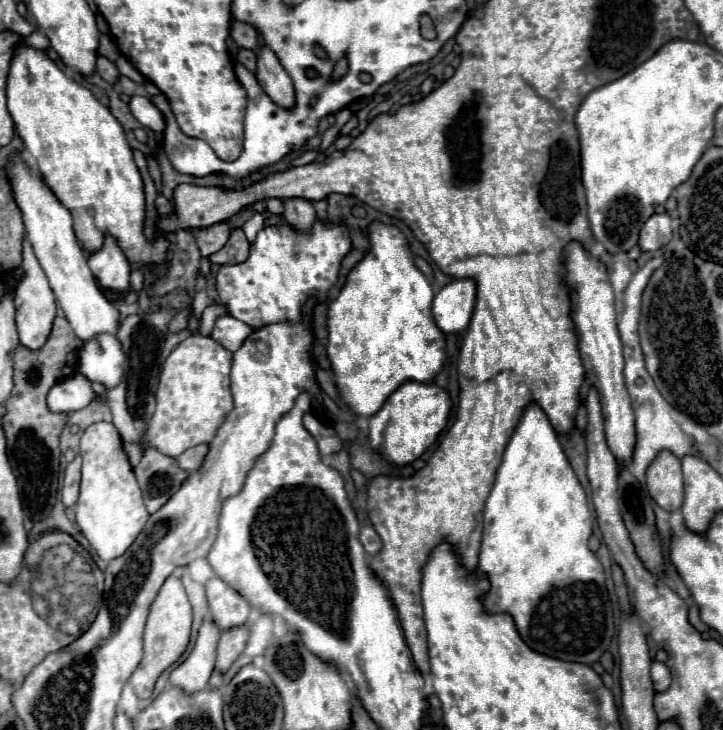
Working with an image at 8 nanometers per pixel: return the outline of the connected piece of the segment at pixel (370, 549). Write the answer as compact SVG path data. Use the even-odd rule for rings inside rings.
M367 525L367 527L361 527L361 533L359 533L359 539L361 539L361 543L363 543L363 547L365 547L365 551L369 553L369 555L377 555L379 551L381 551L381 537L377 535L377 531L371 527L371 525Z

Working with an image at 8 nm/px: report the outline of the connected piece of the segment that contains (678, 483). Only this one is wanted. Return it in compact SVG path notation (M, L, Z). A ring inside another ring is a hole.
M661 451L647 469L647 491L665 511L677 511L683 503L681 461L669 451Z

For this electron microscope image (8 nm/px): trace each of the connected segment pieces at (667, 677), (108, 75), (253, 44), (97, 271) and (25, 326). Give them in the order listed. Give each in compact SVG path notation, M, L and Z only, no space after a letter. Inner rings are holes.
M653 661L653 665L651 665L651 679L653 679L655 691L665 691L671 685L671 673L669 673L667 665Z
M99 57L97 59L97 73L107 81L107 83L115 83L119 79L119 71L115 67L113 61L109 61L107 57Z
M235 21L231 27L231 37L237 43L237 47L243 47L243 49L257 49L259 47L259 35L247 23Z
M107 235L103 247L99 251L95 251L93 255L89 255L89 267L91 267L97 283L103 289L109 289L115 293L129 291L131 267L113 237Z
M29 241L23 243L23 263L21 263L21 281L17 283L15 289L15 307L17 307L17 331L19 331L19 339L21 345L29 347L29 349L41 349L43 343L47 341L51 327L53 327L53 319L55 319L55 297L53 291L49 287L49 281L45 277L45 271L41 269L33 247Z

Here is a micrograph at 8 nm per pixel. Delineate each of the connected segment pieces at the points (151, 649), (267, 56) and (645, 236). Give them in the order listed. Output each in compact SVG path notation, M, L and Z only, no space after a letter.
M171 575L163 583L161 591L157 593L157 597L155 597L155 601L151 605L151 613L149 613L147 625L145 625L145 655L143 655L143 661L139 663L139 667L135 669L135 673L129 677L129 683L133 685L135 693L141 699L149 699L151 697L157 677L167 667L171 667L175 661L179 661L179 657L187 649L189 637L191 637L191 619L193 619L191 603L187 599L185 587L183 587L179 577Z
M269 47L259 49L257 73L255 73L261 89L283 109L291 109L295 105L295 89L287 71L281 67L277 55Z
M655 213L643 225L639 235L639 247L643 251L657 251L671 241L671 217L669 213Z

